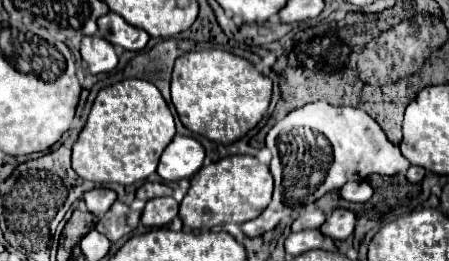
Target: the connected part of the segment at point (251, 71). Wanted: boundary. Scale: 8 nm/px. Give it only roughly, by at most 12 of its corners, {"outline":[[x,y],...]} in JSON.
{"outline":[[212,49],[176,59],[184,127],[234,143],[264,117],[272,81]]}

